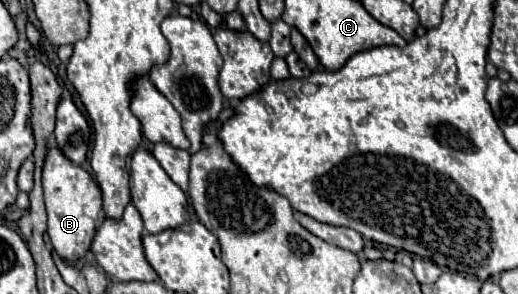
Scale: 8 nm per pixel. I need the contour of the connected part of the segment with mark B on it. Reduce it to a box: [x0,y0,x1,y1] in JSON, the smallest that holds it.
[43,147,101,261]

